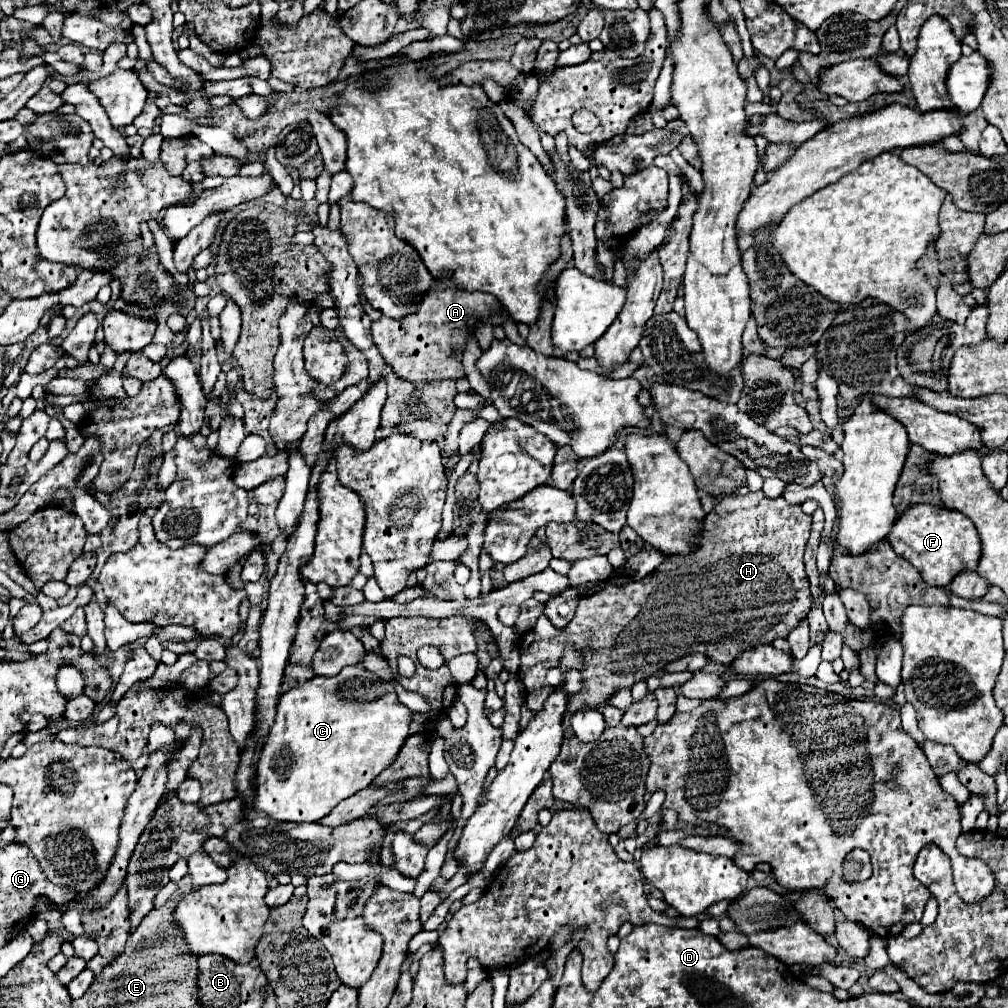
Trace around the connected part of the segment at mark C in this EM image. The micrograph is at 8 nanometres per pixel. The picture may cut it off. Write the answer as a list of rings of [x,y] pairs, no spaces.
[[[346,666],[332,678],[316,676],[288,690],[280,696],[276,720],[260,752],[254,808],[278,822],[318,822],[338,802],[370,786],[396,760],[404,740],[410,736],[410,722],[412,712],[398,700],[394,686],[362,666]]]

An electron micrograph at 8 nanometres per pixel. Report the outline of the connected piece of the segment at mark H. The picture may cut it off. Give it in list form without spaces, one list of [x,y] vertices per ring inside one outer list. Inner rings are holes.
[[[752,492],[752,494],[746,494],[746,496],[740,496],[740,494],[732,494],[732,496],[726,496],[726,498],[720,498],[718,504],[714,506],[714,510],[706,516],[704,520],[704,530],[702,530],[702,546],[688,554],[688,556],[666,556],[664,562],[658,566],[656,572],[652,572],[650,576],[646,576],[644,580],[640,582],[630,582],[626,580],[624,586],[614,586],[612,580],[606,582],[604,590],[592,594],[592,596],[584,596],[580,598],[580,604],[578,604],[578,610],[576,610],[576,616],[572,618],[572,622],[564,628],[564,630],[558,630],[552,626],[552,622],[542,616],[538,620],[538,624],[520,636],[520,658],[522,658],[522,664],[520,664],[520,670],[518,670],[518,676],[522,680],[526,688],[526,704],[532,712],[538,712],[542,710],[542,704],[546,702],[546,698],[554,692],[554,688],[550,684],[546,684],[546,672],[550,668],[556,668],[560,664],[560,656],[564,652],[564,648],[568,644],[576,644],[584,650],[584,662],[586,662],[586,670],[582,670],[582,676],[584,676],[584,690],[576,696],[570,696],[570,702],[568,702],[568,712],[572,714],[572,710],[578,710],[582,706],[600,706],[604,702],[608,702],[608,698],[620,690],[620,688],[630,688],[634,682],[638,680],[646,680],[648,676],[652,676],[654,672],[658,670],[664,670],[666,664],[686,656],[686,654],[692,654],[692,652],[702,652],[706,654],[710,660],[718,662],[718,664],[724,664],[728,666],[740,652],[744,650],[750,650],[754,646],[760,646],[760,644],[772,644],[776,638],[788,638],[788,634],[802,622],[806,620],[808,612],[810,612],[810,606],[812,606],[812,592],[810,592],[810,582],[806,578],[806,572],[804,572],[804,562],[802,562],[802,556],[804,556],[804,546],[806,546],[806,540],[810,536],[810,526],[812,526],[812,516],[810,514],[804,514],[800,506],[792,506],[788,504],[784,498],[776,498],[776,500],[770,500],[766,498],[762,492]],[[588,642],[594,642],[594,650],[588,650]]]

